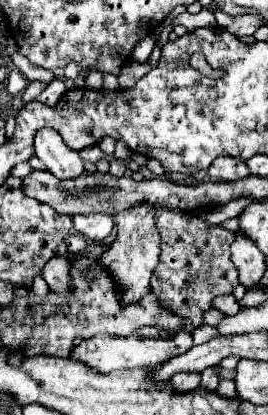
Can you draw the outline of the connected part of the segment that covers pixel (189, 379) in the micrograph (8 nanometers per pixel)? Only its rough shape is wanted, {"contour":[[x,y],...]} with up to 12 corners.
{"contour":[[173,374],[171,384],[179,392],[199,386],[201,374]]}

